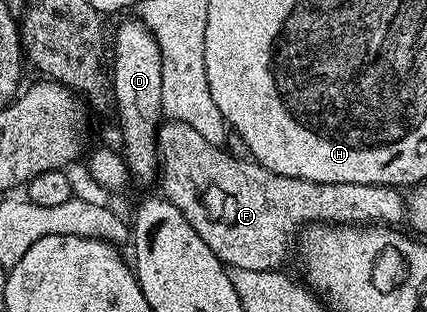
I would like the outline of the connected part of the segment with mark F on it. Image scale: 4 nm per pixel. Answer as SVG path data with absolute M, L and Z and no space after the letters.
M166 119L157 129L160 195L168 203L173 204L175 210L181 212L187 222L191 222L193 234L230 269L280 269L289 252L291 256L294 251L301 229L314 222L358 226L380 222L385 226L397 226L400 225L400 220L406 219L406 197L396 187L355 182L316 184L303 178L287 178L267 170L252 158L240 160L239 157L225 151L224 147L207 142L203 135L187 122Z

